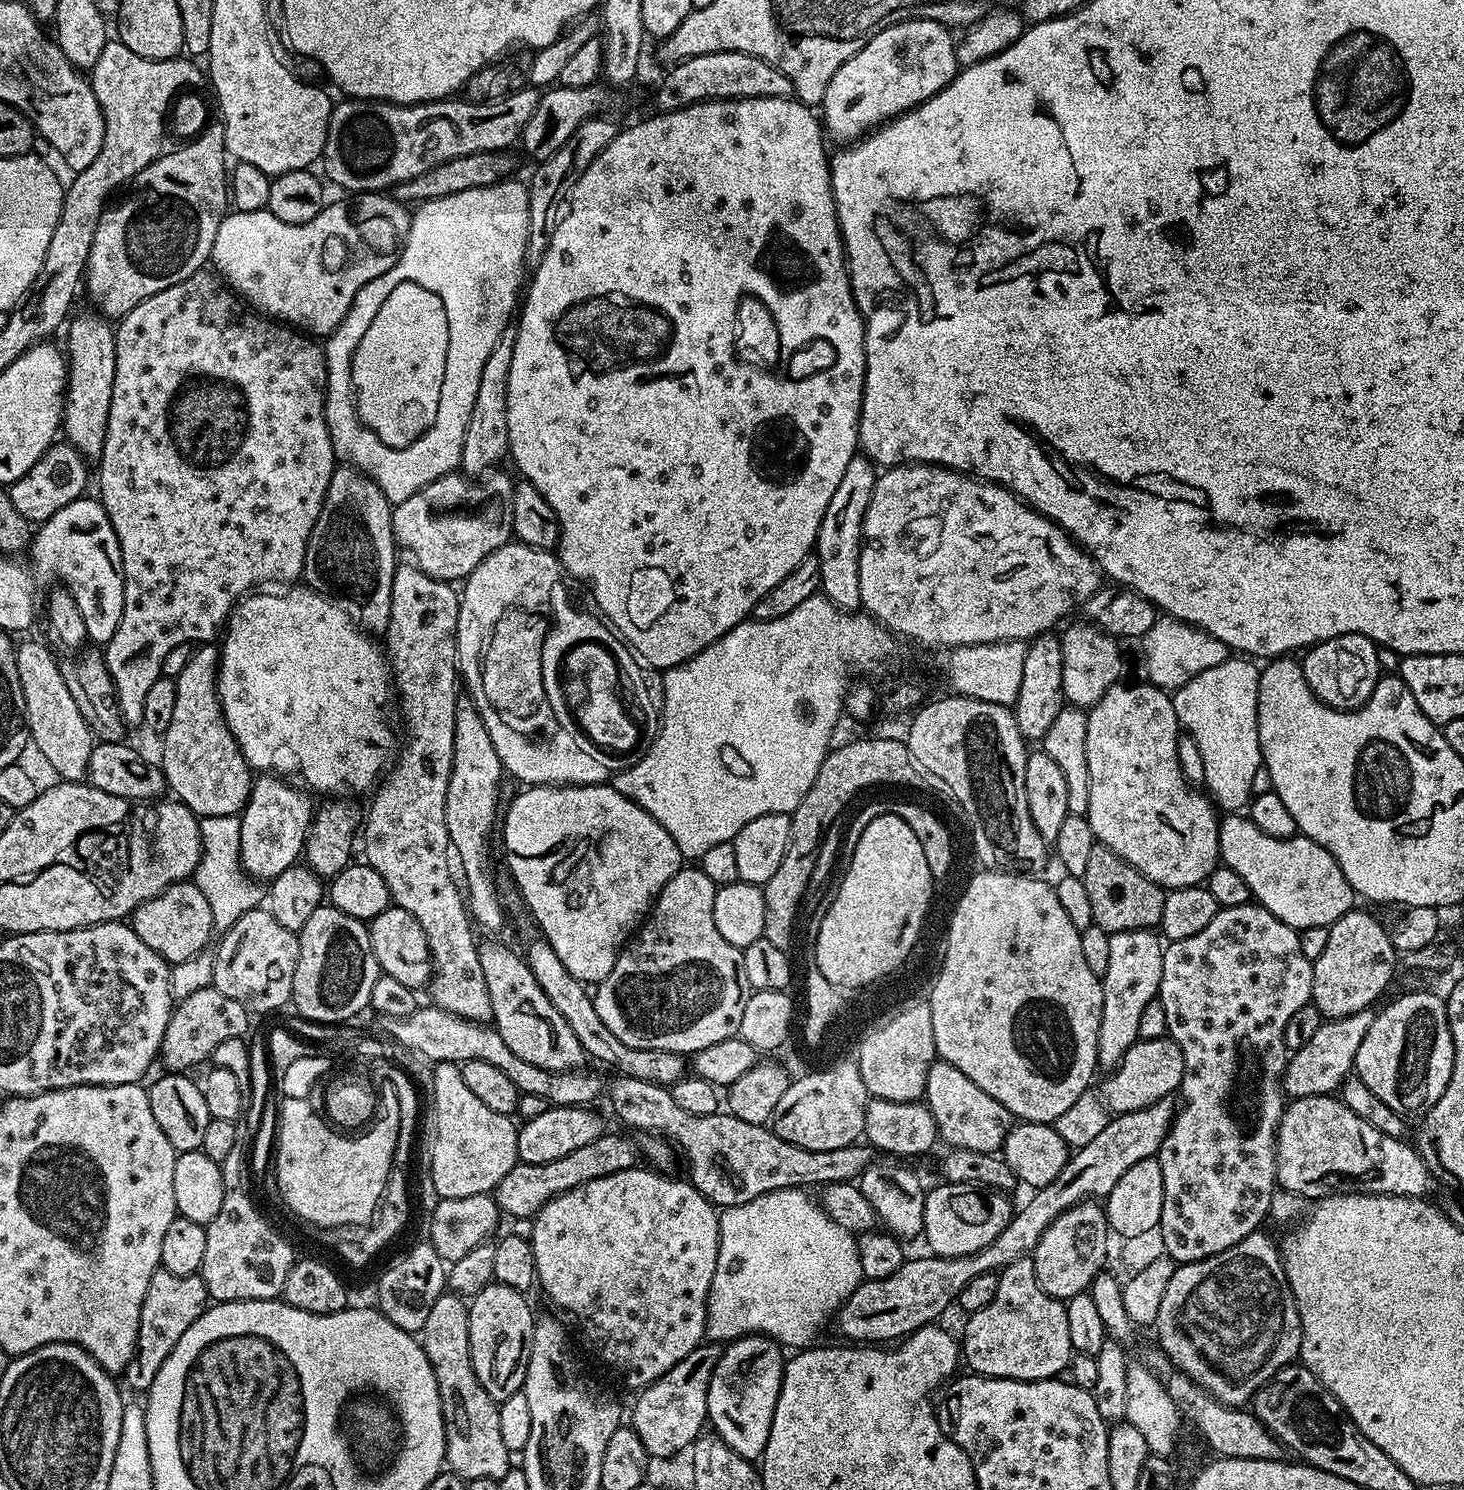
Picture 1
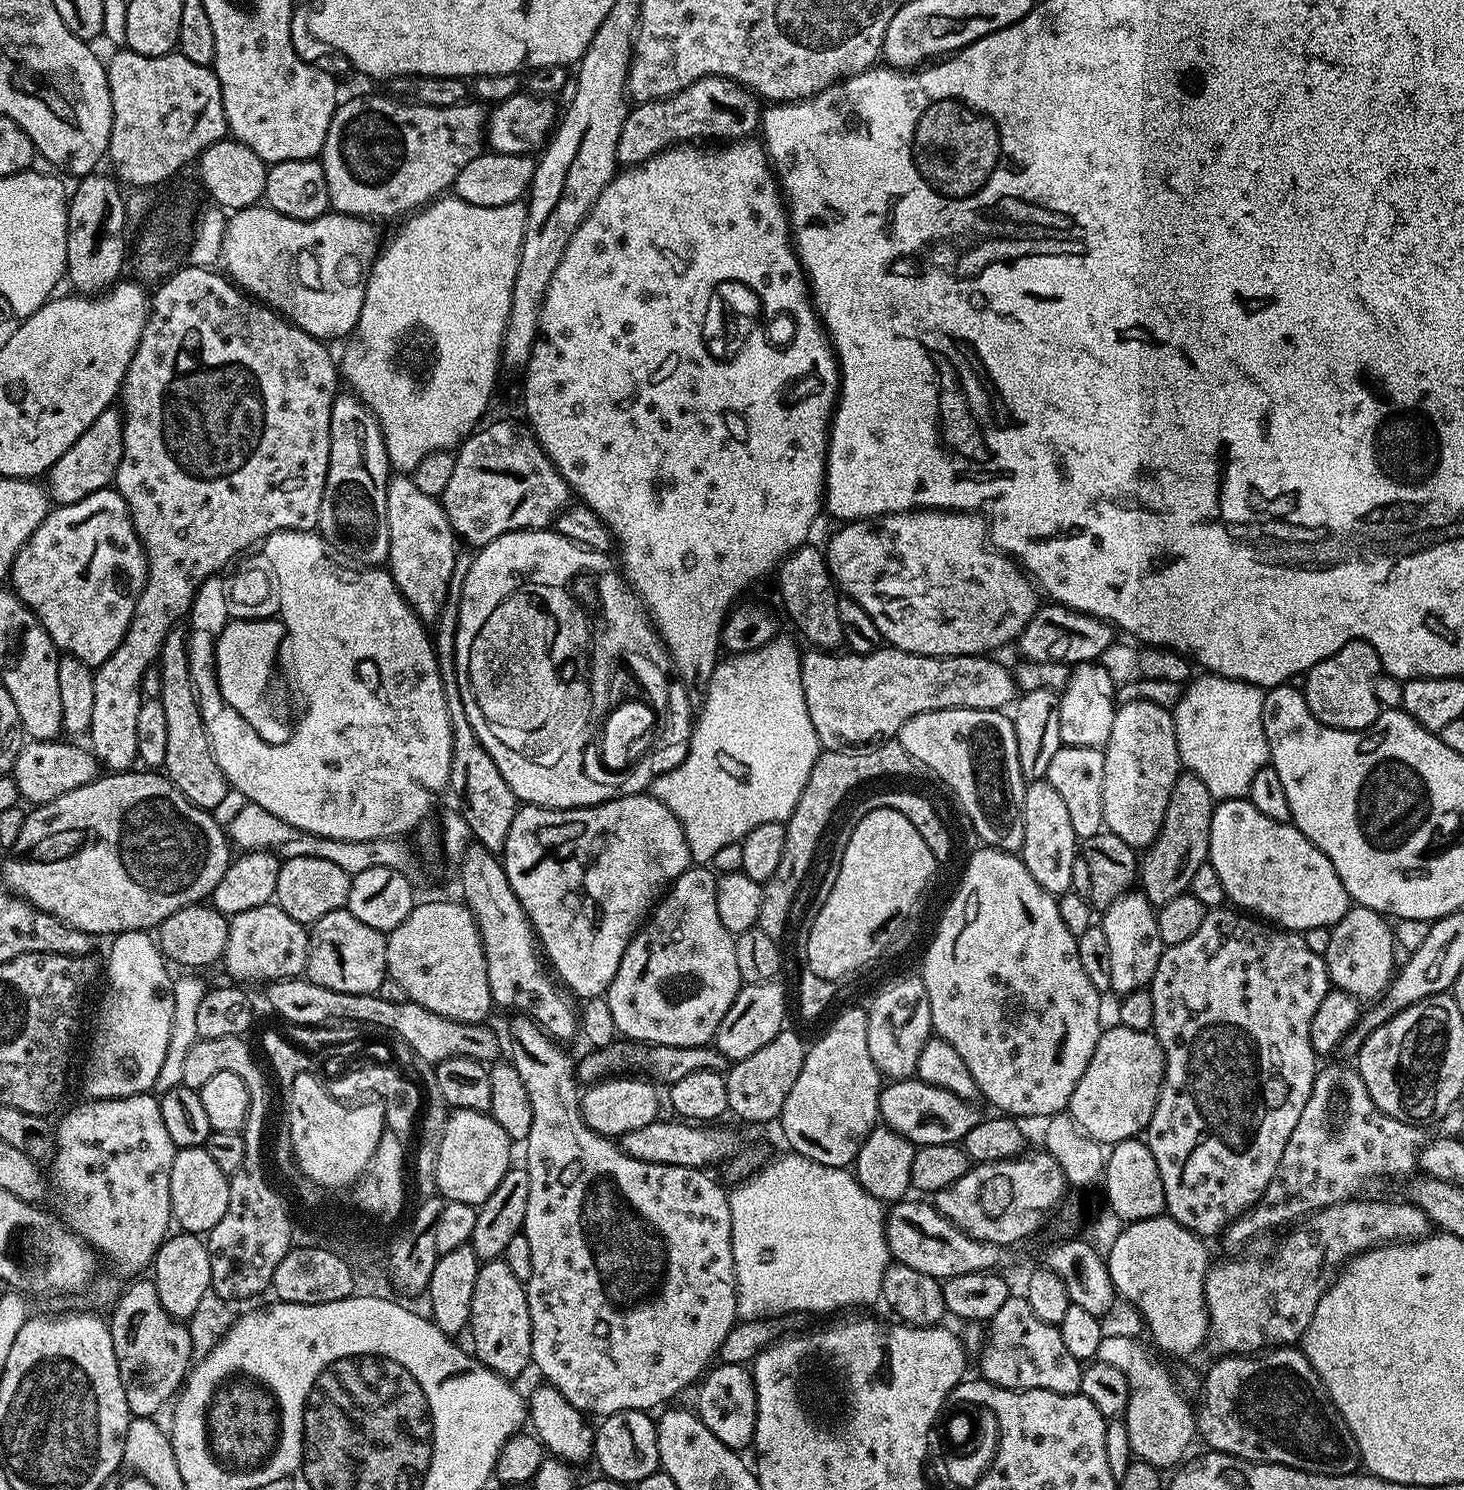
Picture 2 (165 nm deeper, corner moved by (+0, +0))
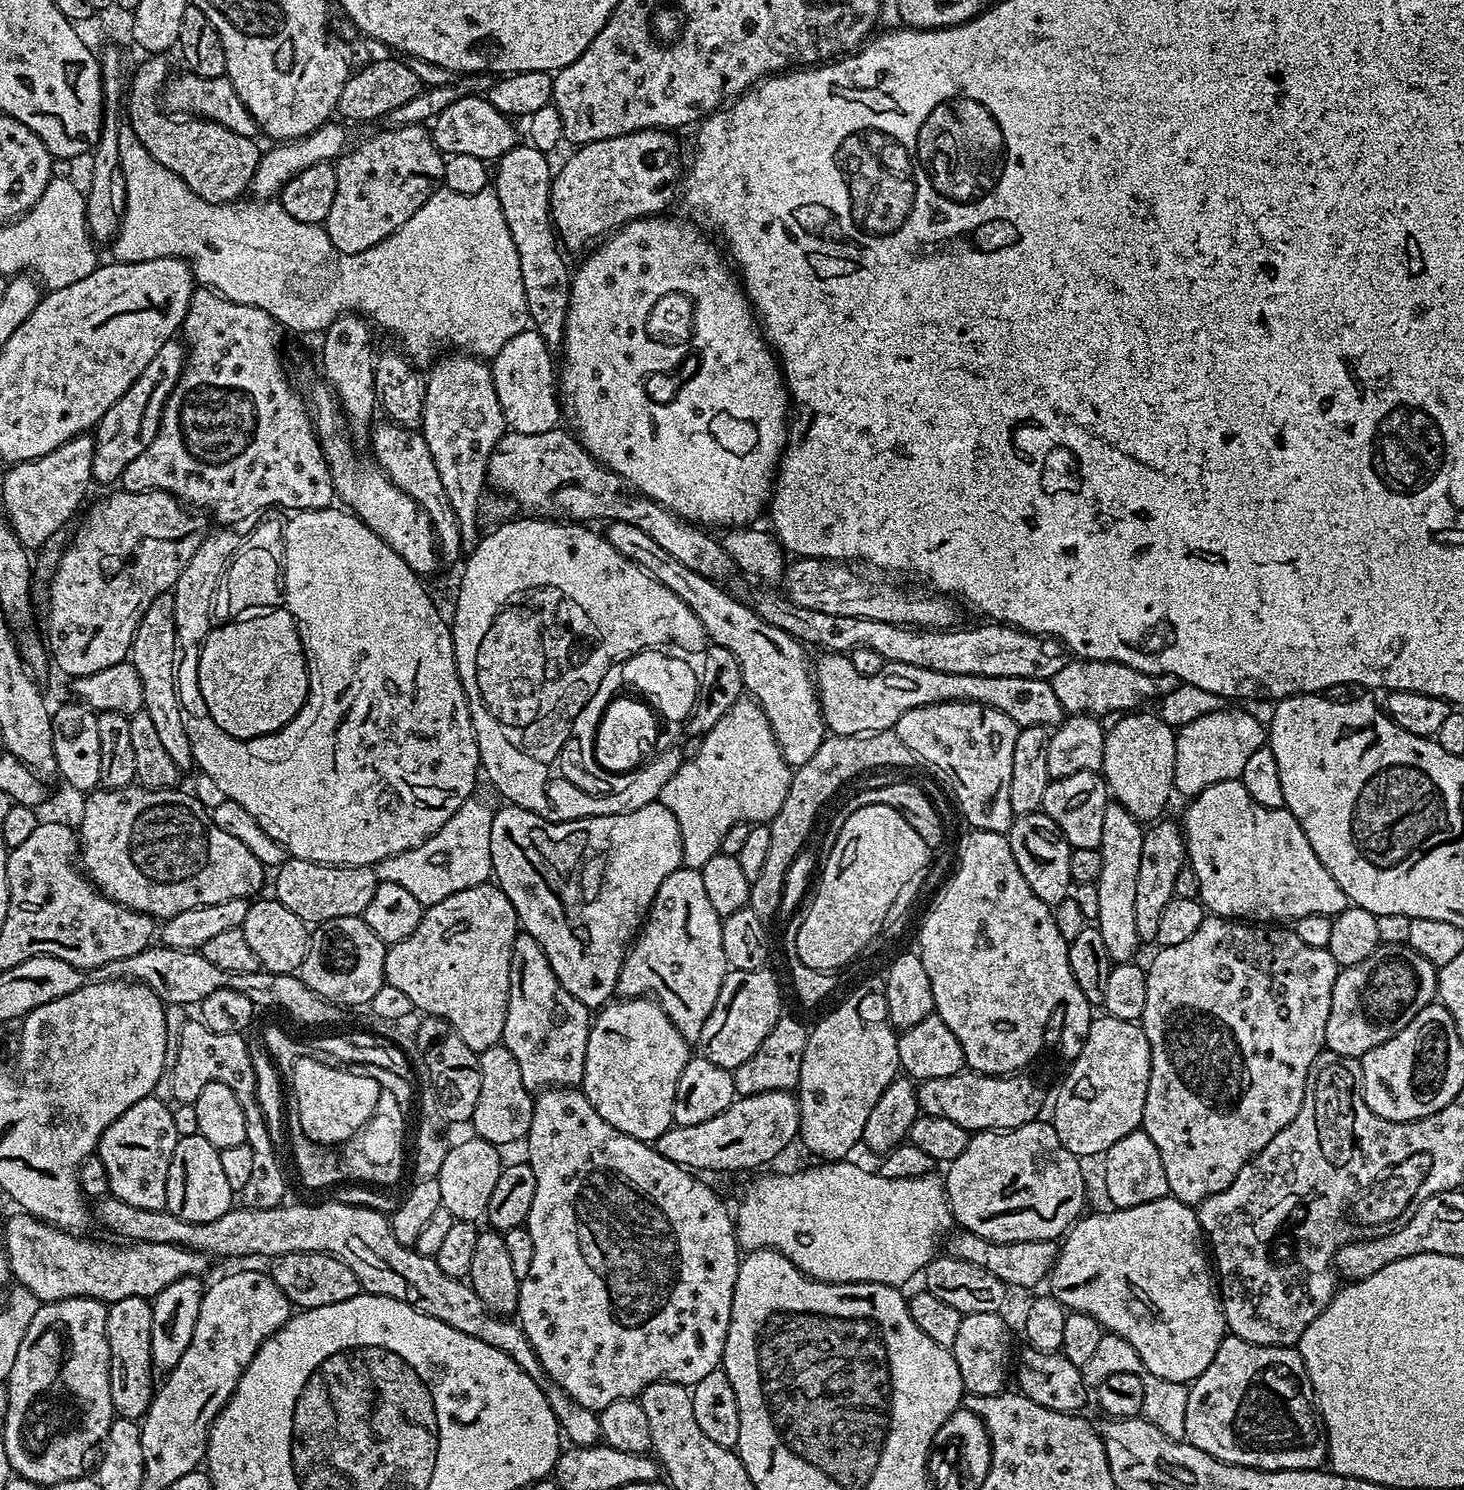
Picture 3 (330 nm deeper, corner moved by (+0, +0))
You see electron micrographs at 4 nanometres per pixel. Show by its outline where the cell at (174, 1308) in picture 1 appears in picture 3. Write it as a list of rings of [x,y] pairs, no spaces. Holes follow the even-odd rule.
[[[131,1296],[107,1305],[107,1310],[106,1334],[112,1359],[108,1371],[112,1410],[121,1420],[139,1421],[148,1413],[154,1395],[154,1369],[150,1354],[152,1306],[143,1296]]]

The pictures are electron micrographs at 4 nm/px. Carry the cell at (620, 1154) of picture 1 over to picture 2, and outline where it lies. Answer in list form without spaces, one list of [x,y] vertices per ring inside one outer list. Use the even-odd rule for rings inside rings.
[[[658,1118],[639,1130],[630,1130],[625,1136],[619,1137],[620,1149],[630,1158],[638,1158],[638,1162],[654,1162],[655,1164],[665,1164],[666,1166],[686,1166],[687,1168],[707,1169],[707,1164],[716,1164],[730,1160],[737,1152],[741,1151],[742,1143],[728,1128],[716,1128],[720,1126],[697,1126],[692,1122],[685,1122],[680,1118],[664,1120]]]

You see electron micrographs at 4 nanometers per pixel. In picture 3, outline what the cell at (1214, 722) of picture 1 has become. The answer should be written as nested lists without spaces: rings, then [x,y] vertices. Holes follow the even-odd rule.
[[[1232,706],[1221,707],[1219,712],[1211,712],[1202,718],[1194,718],[1186,726],[1182,726],[1176,732],[1176,761],[1174,762],[1173,789],[1180,792],[1184,798],[1191,798],[1199,792],[1207,792],[1210,786],[1215,784],[1231,784],[1239,781],[1242,769],[1246,767],[1246,761],[1253,756],[1254,750],[1265,747],[1266,728],[1256,716],[1248,712],[1235,712]]]

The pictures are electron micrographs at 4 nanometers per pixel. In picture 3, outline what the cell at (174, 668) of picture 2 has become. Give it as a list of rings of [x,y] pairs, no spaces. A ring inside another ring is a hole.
[[[163,592],[150,602],[146,614],[142,614],[142,622],[138,622],[138,630],[132,639],[130,662],[134,670],[138,670],[138,678],[142,678],[143,712],[150,714],[154,721],[154,731],[162,746],[169,752],[174,766],[181,770],[193,767],[192,747],[186,734],[186,719],[180,708],[178,673],[176,661],[178,657],[178,637],[176,634],[176,598],[172,592]]]

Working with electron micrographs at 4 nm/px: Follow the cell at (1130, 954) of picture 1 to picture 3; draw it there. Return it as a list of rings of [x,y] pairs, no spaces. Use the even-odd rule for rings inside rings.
[[[1110,802],[1102,822],[1102,842],[1098,849],[1102,858],[1102,874],[1096,880],[1098,914],[1094,924],[1100,929],[1110,958],[1118,964],[1135,961],[1136,951],[1142,948],[1134,922],[1134,898],[1138,894],[1138,866],[1142,862],[1142,842],[1145,825],[1121,804]]]

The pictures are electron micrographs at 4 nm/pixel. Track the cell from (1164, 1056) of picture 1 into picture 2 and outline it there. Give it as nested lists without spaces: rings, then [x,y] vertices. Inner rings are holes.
[[[1105,1027],[1074,1094],[1070,1094],[1066,1112],[1081,1132],[1101,1146],[1130,1140],[1147,1129],[1163,1081],[1164,1051],[1151,1031]]]

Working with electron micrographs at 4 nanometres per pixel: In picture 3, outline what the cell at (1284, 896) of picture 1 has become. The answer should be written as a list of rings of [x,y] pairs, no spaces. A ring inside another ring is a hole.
[[[1239,782],[1210,786],[1207,792],[1199,792],[1198,795],[1191,797],[1187,804],[1188,809],[1184,812],[1184,820],[1182,819],[1186,860],[1194,870],[1194,874],[1198,874],[1198,884],[1200,886],[1199,901],[1206,906],[1209,913],[1227,916],[1241,922],[1295,922],[1298,918],[1306,918],[1306,914],[1311,912],[1335,914],[1344,911],[1346,907],[1344,891],[1337,888],[1335,882],[1330,879],[1326,866],[1322,866],[1318,862],[1318,858],[1312,855],[1312,847],[1310,842],[1304,839],[1302,826],[1296,823],[1295,818],[1289,813],[1287,808],[1259,807],[1253,800],[1248,799],[1246,786]]]

